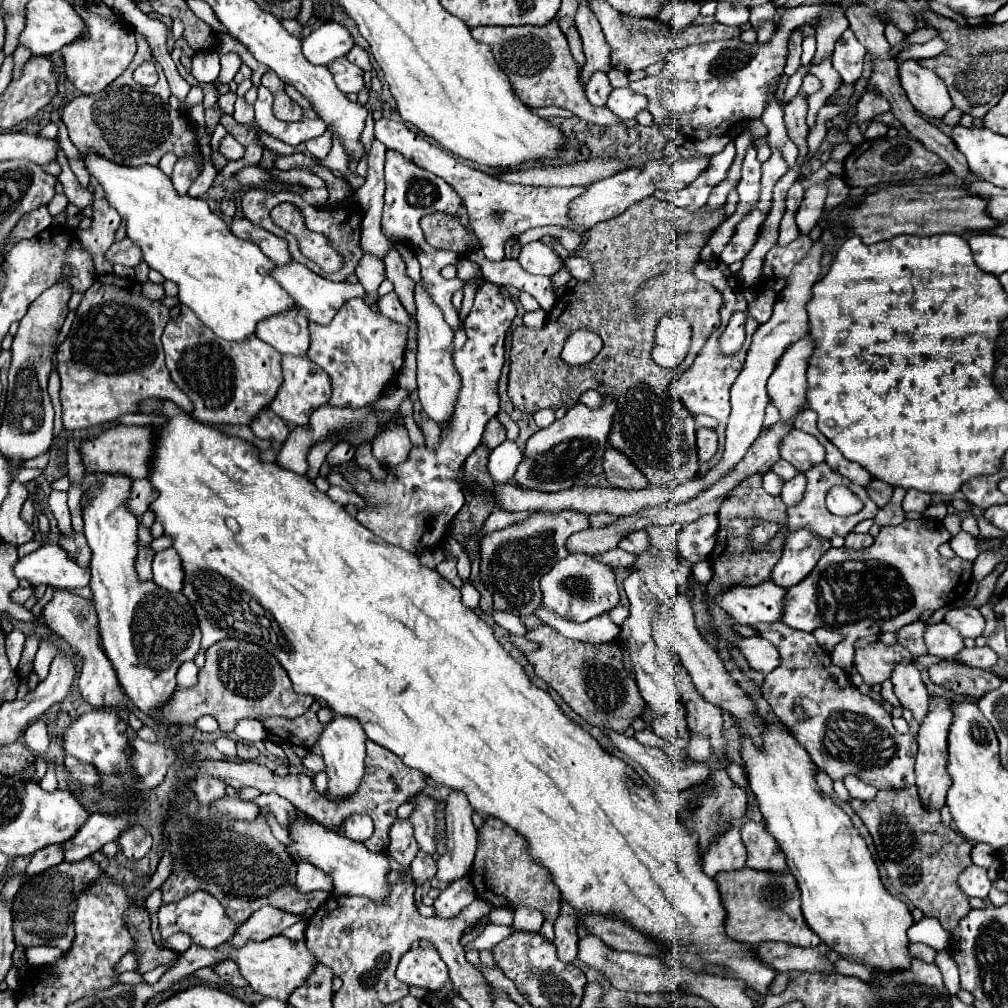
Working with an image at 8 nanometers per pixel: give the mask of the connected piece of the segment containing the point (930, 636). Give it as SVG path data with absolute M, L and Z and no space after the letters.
M945 622L925 626L925 644L931 654L941 658L953 658L963 650L963 636Z

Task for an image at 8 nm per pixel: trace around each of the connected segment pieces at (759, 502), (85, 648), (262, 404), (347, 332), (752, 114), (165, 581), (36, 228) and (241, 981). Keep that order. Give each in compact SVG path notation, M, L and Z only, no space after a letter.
M749 476L747 480L743 480L743 484L739 484L739 488L735 488L735 492L731 492L731 496L721 504L719 510L719 532L717 538L723 538L723 546L721 542L715 546L713 554L709 556L709 562L713 564L715 576L713 580L707 584L707 592L705 592L705 604L709 606L709 612L713 616L713 622L719 628L719 634L723 640L727 640L729 644L735 646L735 642L741 640L741 636L737 636L731 630L733 620L729 616L725 616L725 612L721 612L719 608L715 608L713 604L713 596L723 592L723 588L729 588L729 584L747 584L747 586L755 586L761 584L765 580L769 580L771 576L771 568L775 566L775 562L781 558L781 550L783 550L783 534L787 532L787 528L781 528L777 532L777 536L773 540L769 540L763 548L753 548L747 534L753 526L757 526L759 522L767 522L767 520L775 520L781 522L785 520L785 510L787 506L783 504L781 498L771 496L767 492L763 492L761 488L761 476Z
M55 590L53 598L45 604L41 610L43 618L47 620L47 626L67 640L71 648L75 650L75 656L81 660L81 674L77 686L81 688L83 698L93 706L93 708L105 708L105 706L123 706L123 690L119 688L119 680L115 676L115 670L105 656L105 652L99 648L99 618L93 600L85 600L77 596L71 590Z
M183 304L171 310L171 318L163 332L163 348L165 348L167 368L171 372L173 382L191 398L195 406L193 416L207 424L247 424L249 426L253 418L271 404L279 386L283 384L281 354L275 348L271 348L257 336L251 336L247 344L227 342L215 336L209 328L205 328L201 320L195 316L195 312Z
M353 298L335 314L335 318L321 326L309 322L311 348L309 358L321 366L329 378L333 396L329 404L359 408L377 400L383 390L395 380L403 366L403 354L407 350L407 326L393 322L379 312L373 312L361 298Z
M819 4L785 8L775 26L771 42L765 46L759 42L745 44L739 38L729 38L673 50L657 76L629 82L629 88L647 96L647 110L653 114L653 122L659 126L671 124L691 140L729 134L733 126L761 118L769 96L777 92L783 76L789 34L795 28L801 28L805 22L817 20L821 10L823 8Z
M167 548L163 552L155 554L153 560L153 582L169 592L181 592L183 588L183 566L181 558L175 552L175 548Z
M39 206L31 212L27 212L25 216L21 216L21 220L17 222L17 226L11 232L11 240L17 244L25 238L31 238L35 234L39 234L41 230L45 230L51 224L51 214L47 212L47 206Z
M225 960L225 962L221 962L221 964L215 964L213 970L217 972L217 976L219 976L221 980L225 980L227 984L231 984L231 986L235 986L235 988L247 986L247 980L241 976L239 966L237 966L233 960Z

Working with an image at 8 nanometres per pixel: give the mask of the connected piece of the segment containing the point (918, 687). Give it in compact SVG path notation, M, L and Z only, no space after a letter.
M901 664L899 668L895 668L891 682L893 682L895 696L899 698L899 702L905 708L909 708L913 712L913 718L921 724L927 714L929 694L927 694L923 680L921 680L919 670L913 664L907 664L907 666Z

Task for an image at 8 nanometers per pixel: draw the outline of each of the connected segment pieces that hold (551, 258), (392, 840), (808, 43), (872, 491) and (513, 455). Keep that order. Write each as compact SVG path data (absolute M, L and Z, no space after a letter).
M541 240L529 242L521 248L521 268L531 274L553 276L563 266L563 260L553 250L551 244L543 244Z
M397 820L389 830L387 854L395 858L401 866L409 866L411 860L417 856L417 852L419 852L419 846L415 842L409 820Z
M805 36L805 40L803 40L803 58L801 58L801 62L807 66L807 64L811 64L813 56L815 56L815 38L813 38L813 36Z
M871 480L871 484L867 486L867 492L869 492L869 498L871 498L879 508L883 508L883 506L891 500L893 486L889 486L889 484L885 484L885 482L879 482L879 480Z
M505 440L495 450L491 450L489 464L487 464L491 478L499 484L507 484L515 476L521 458L523 458L523 454L517 448L517 444L511 440Z

